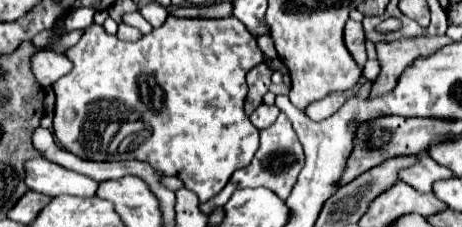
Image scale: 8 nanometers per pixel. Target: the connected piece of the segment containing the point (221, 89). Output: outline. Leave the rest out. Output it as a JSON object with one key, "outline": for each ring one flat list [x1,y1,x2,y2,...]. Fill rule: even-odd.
{"outline":[[167,16,165,24,161,28,151,30,139,42,123,42,117,36,109,36,103,26,91,24,89,28,83,30,81,40,73,48,69,48,65,52,65,56,73,62,73,70,53,84,53,90,55,90,55,96,57,96,57,100,55,100,55,118,53,118,53,132,55,132,57,140,61,142,61,146,71,150,79,158,85,158,85,160,131,160,131,158,135,158,135,160,141,160,141,162,149,162,153,166,153,170,157,170,159,174,163,174,163,176,177,176,179,180,183,180,185,188,193,190,199,196,201,202,207,202,211,196,219,194,225,188,225,184,229,182,229,178,231,178,231,174,235,170,239,170,239,168,243,168,243,166,247,166,251,162,253,154,259,148,259,130,245,116,243,104,245,104,245,94,247,94,245,74,253,66,263,62,263,54,259,52,255,38,249,34,245,24,239,22,233,16,219,18,219,20],[65,110,75,110,77,116,75,116,73,122,65,122]]}

